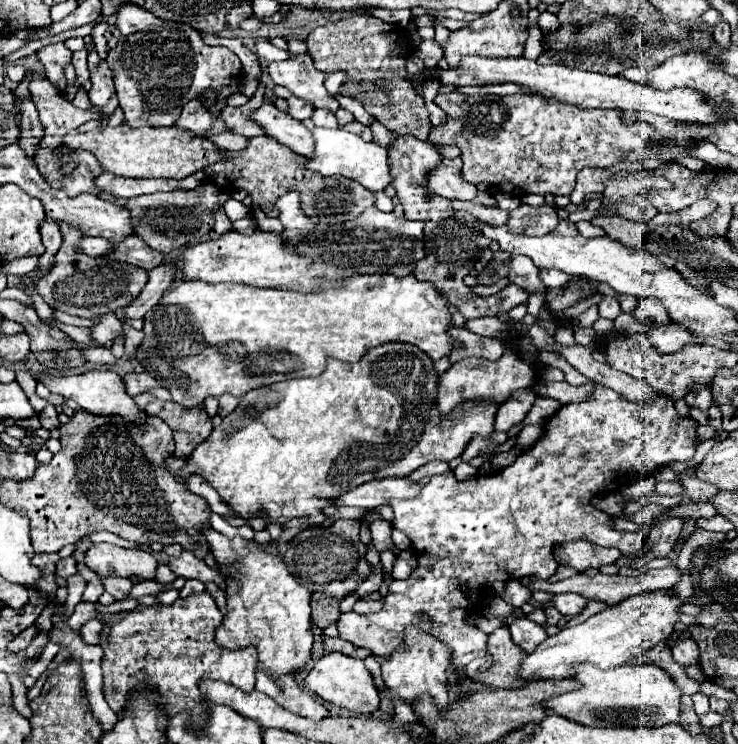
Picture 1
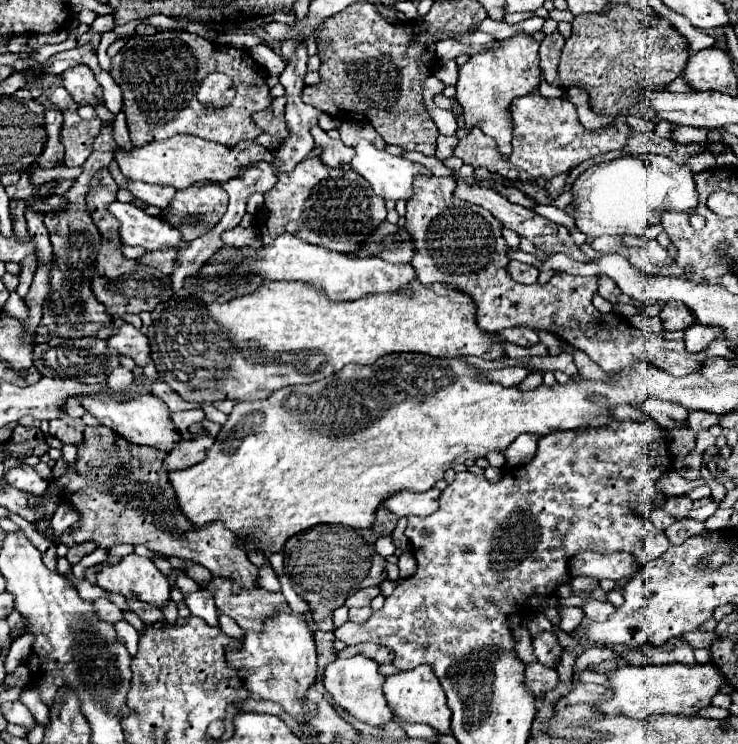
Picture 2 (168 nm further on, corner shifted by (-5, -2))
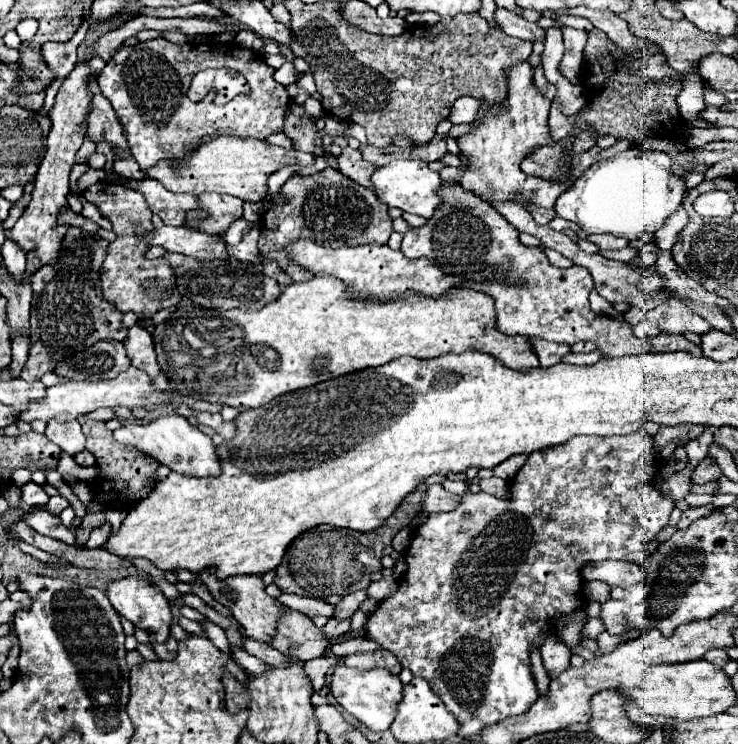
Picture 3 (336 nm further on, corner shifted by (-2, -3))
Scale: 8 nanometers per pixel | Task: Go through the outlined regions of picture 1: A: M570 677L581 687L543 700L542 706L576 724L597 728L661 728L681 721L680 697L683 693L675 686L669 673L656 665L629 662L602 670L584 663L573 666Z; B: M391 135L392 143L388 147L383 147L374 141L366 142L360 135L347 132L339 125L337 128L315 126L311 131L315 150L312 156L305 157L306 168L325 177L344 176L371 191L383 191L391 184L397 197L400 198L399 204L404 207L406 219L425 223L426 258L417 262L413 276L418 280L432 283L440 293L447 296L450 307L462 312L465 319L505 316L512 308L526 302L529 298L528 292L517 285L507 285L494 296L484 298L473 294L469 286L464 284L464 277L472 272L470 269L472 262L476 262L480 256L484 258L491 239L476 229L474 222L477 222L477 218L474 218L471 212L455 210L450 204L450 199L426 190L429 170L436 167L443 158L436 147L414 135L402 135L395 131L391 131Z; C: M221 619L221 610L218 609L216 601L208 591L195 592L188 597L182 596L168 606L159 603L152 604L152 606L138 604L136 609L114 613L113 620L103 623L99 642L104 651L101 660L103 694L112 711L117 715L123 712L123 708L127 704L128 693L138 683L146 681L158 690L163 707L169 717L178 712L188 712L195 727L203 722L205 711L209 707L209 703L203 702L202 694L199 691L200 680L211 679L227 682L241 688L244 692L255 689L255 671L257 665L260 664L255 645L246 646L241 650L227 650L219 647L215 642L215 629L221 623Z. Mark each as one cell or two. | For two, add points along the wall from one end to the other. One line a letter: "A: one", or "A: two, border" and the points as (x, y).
A: one
B: two, border (387, 147), (388, 172), (391, 183)
C: one

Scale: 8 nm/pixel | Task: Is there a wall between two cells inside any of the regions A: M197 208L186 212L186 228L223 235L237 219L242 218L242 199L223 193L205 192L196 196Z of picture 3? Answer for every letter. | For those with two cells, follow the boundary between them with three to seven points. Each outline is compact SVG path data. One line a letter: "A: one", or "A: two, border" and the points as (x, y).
A: one

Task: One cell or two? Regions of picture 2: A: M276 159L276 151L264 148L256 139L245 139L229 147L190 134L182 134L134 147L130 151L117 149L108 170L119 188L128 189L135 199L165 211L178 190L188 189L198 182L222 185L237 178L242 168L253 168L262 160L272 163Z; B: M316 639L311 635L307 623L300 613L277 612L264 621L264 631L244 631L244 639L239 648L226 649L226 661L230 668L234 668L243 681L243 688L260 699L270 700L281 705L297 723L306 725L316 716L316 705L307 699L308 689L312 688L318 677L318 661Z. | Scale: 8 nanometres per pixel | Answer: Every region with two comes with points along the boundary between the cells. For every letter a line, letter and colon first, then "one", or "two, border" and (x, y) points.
A: two, border (114, 161), (127, 178), (146, 183), (170, 185), (177, 190)
B: one

